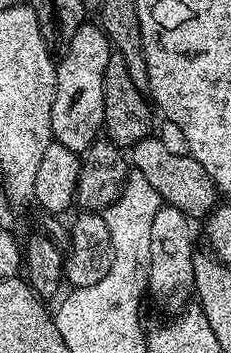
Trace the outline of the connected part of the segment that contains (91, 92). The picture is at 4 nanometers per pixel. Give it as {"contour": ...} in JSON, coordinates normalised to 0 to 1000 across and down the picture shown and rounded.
{"contour":[[[346,71],[238,190],[238,269],[221,385],[260,411],[355,439],[433,388],[455,329],[455,193],[485,153],[481,119],[424,71]]]}

